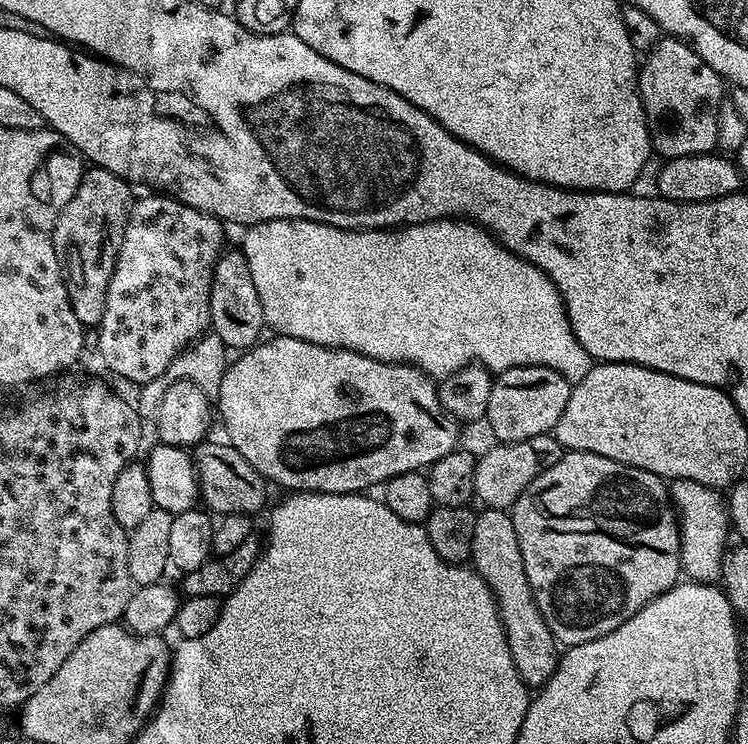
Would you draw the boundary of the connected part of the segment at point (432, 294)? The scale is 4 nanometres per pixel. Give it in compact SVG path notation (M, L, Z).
M449 218L447 220L431 220L430 222L422 222L421 224L406 224L395 230L390 228L365 228L357 230L354 228L339 228L338 226L330 226L322 222L314 222L313 220L267 220L261 224L253 224L247 229L248 232L244 236L244 245L242 251L246 262L250 266L250 275L254 277L254 290L258 290L258 302L262 302L262 314L264 315L265 325L273 333L281 336L289 336L290 338L298 338L305 340L311 344L318 346L326 346L327 348L345 348L351 352L358 354L366 354L375 360L381 360L387 364L412 364L415 368L420 368L425 374L433 378L443 378L454 374L458 370L462 370L467 364L479 364L482 368L487 368L493 374L499 374L510 370L511 368L521 368L522 366L546 366L550 370L558 370L558 374L562 374L562 378L566 378L571 385L577 384L582 378L586 378L586 374L593 366L593 358L590 354L586 354L586 350L582 350L582 346L578 342L578 338L574 338L572 327L568 321L568 315L564 309L564 303L560 297L560 292L554 286L554 282L543 272L542 269L534 267L530 262L526 262L520 256L514 255L509 248L504 248L496 241L495 236L479 224L465 220L463 218Z

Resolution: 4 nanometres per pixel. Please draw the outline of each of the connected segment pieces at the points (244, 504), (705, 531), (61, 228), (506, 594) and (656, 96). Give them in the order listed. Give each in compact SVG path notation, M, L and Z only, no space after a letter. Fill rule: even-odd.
M205 442L196 445L194 463L196 476L200 479L200 499L209 513L217 517L230 514L252 516L263 506L269 488L264 475L254 470L254 466L250 466L250 462L246 462L246 458L242 458L242 454L238 454L238 450L231 444Z
M678 480L671 485L672 507L680 521L680 567L689 581L710 584L720 580L725 549L732 530L725 497L710 486Z
M89 167L84 177L78 182L78 190L74 190L74 198L66 202L66 206L58 214L58 222L54 226L54 250L58 254L60 269L64 271L64 282L68 286L70 306L74 306L74 314L78 314L78 322L86 326L99 325L102 314L106 310L106 296L110 286L110 278L114 274L114 266L118 252L122 246L124 227L128 225L128 209L133 203L133 189L129 181L118 174L110 174L105 168Z
M484 508L476 512L470 564L476 569L478 575L492 587L492 597L496 600L496 608L500 611L500 620L506 630L506 642L510 642L510 654L514 658L514 666L518 666L518 674L522 682L532 690L543 688L556 669L558 641L550 630L550 626L546 626L546 618L542 618L534 602L534 594L530 590L530 578L526 578L526 566L522 566L522 550L518 550L518 534L514 534L514 522L505 509Z
M665 35L657 40L653 48L649 48L643 57L642 63L638 68L638 87L640 90L640 101L644 107L644 113L648 119L648 133L652 139L652 151L658 157L664 160L673 160L674 158L682 158L683 156L703 156L711 153L717 147L716 139L718 138L718 114L720 113L721 104L726 100L726 81L723 76L718 75L700 55L692 49L691 44L687 44L685 40L677 40L675 36Z

